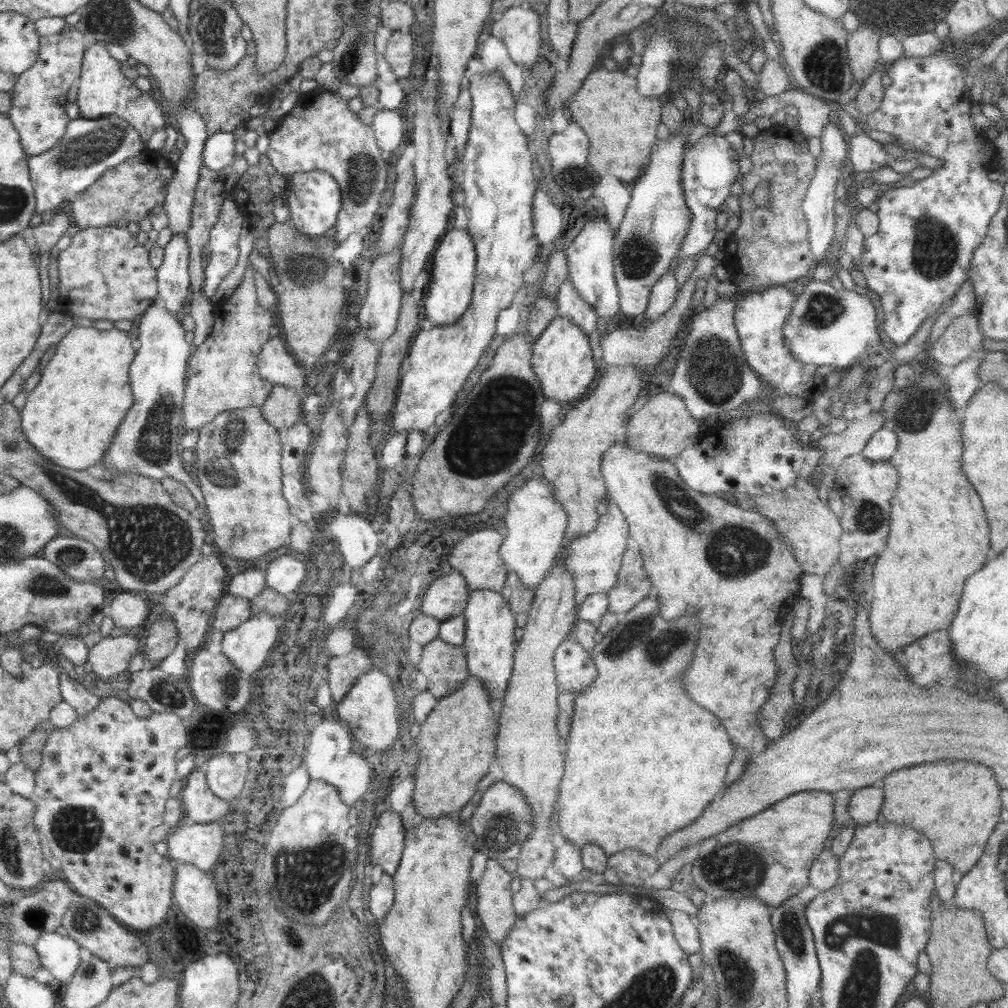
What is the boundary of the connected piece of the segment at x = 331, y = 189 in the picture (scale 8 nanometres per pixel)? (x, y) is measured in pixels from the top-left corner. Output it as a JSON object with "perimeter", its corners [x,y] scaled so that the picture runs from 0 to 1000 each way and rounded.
{"perimeter":[[[323,170],[293,171],[287,175],[288,185],[284,200],[288,208],[289,221],[300,231],[315,235],[331,226],[338,207],[337,185]]]}

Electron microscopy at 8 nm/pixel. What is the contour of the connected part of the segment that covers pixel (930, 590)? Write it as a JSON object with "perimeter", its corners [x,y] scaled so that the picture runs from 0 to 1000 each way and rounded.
{"perimeter":[[[921,359],[921,365],[919,365],[917,369],[911,369],[911,371],[906,383],[901,382],[896,386],[887,383],[879,392],[876,402],[874,403],[876,417],[878,417],[876,423],[879,425],[884,424],[891,434],[892,439],[889,448],[882,454],[882,457],[891,467],[892,475],[889,490],[887,490],[885,496],[883,496],[883,500],[885,500],[885,512],[883,512],[883,514],[885,514],[885,516],[883,516],[881,540],[879,540],[879,546],[875,548],[875,552],[872,552],[867,560],[867,575],[865,576],[867,588],[861,594],[861,606],[864,626],[869,635],[870,642],[886,651],[894,648],[900,639],[907,637],[919,628],[941,623],[947,612],[947,607],[950,605],[952,589],[954,589],[954,581],[956,581],[958,573],[978,560],[978,550],[980,550],[980,546],[982,546],[982,524],[980,524],[980,518],[978,518],[978,512],[976,512],[976,504],[974,504],[974,500],[972,500],[972,492],[970,492],[968,486],[962,482],[962,478],[958,476],[958,472],[956,472],[956,468],[954,468],[954,458],[952,458],[954,454],[952,454],[952,452],[954,452],[956,444],[954,444],[954,438],[952,438],[952,437],[954,437],[954,431],[952,431],[953,413],[945,406],[939,392],[938,380],[935,377],[935,374],[929,366],[927,366],[927,363],[923,365],[923,359]]]}

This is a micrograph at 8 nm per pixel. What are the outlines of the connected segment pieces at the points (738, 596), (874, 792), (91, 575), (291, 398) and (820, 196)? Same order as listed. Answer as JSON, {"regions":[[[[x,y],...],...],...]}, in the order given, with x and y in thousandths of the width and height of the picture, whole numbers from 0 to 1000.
{"regions":[[[[620,432],[615,433],[613,438],[609,438],[609,440],[604,445],[601,445],[595,457],[595,468],[602,484],[603,494],[607,495],[608,499],[619,510],[619,515],[624,521],[624,532],[627,532],[627,535],[629,535],[635,543],[634,548],[638,555],[639,563],[643,568],[643,575],[645,575],[645,579],[649,581],[651,591],[656,597],[656,599],[654,599],[656,612],[659,615],[667,616],[671,615],[671,613],[675,613],[677,607],[687,607],[687,605],[694,607],[694,621],[696,621],[696,623],[694,623],[694,637],[692,637],[692,643],[690,643],[690,647],[688,647],[688,655],[687,655],[687,659],[683,661],[683,667],[679,669],[679,675],[677,675],[677,677],[681,679],[681,687],[685,688],[685,692],[687,692],[690,698],[694,698],[696,702],[708,706],[708,708],[716,714],[720,726],[724,726],[724,732],[726,732],[728,740],[738,742],[738,744],[743,746],[743,751],[738,760],[739,765],[739,762],[744,757],[747,757],[747,752],[753,746],[761,743],[765,737],[765,733],[758,730],[755,720],[752,718],[751,710],[755,700],[762,692],[763,685],[768,681],[773,670],[773,663],[770,660],[770,656],[768,656],[768,642],[772,639],[776,631],[775,619],[781,609],[785,607],[785,603],[788,601],[788,595],[793,590],[795,572],[798,570],[795,560],[786,552],[784,544],[780,542],[780,538],[776,536],[776,532],[770,528],[768,520],[766,520],[762,514],[754,512],[752,508],[746,508],[734,504],[727,499],[720,498],[720,496],[716,495],[716,493],[712,493],[712,491],[699,491],[687,486],[687,484],[675,474],[674,468],[667,456],[657,456],[647,452],[645,449],[624,445],[620,438]]],[[[857,781],[848,783],[840,800],[841,808],[848,813],[849,818],[858,818],[869,814],[874,808],[874,800],[877,798],[876,783],[869,781]]],[[[54,533],[52,538],[44,542],[44,555],[58,562],[77,578],[97,580],[103,576],[105,558],[101,550],[81,533]]],[[[272,381],[264,399],[259,403],[260,413],[281,430],[298,417],[301,395],[294,386]]],[[[824,116],[816,127],[815,135],[813,135],[815,153],[811,157],[810,171],[795,204],[803,224],[803,245],[811,260],[820,254],[828,235],[828,201],[830,200],[828,186],[833,178],[834,161],[837,161],[840,156],[839,141],[835,132],[832,122]]]]}

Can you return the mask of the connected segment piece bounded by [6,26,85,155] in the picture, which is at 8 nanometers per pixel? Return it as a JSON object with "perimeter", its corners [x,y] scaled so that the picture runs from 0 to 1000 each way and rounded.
{"perimeter":[[[66,27],[62,33],[52,36],[40,36],[40,56],[34,65],[26,69],[24,73],[17,75],[15,86],[9,91],[12,97],[12,105],[6,115],[12,120],[18,130],[22,147],[27,154],[37,154],[49,150],[59,141],[64,132],[69,117],[66,115],[65,106],[67,101],[67,89],[76,85],[80,75],[80,64],[84,52],[82,44],[83,36],[77,29]]]}

